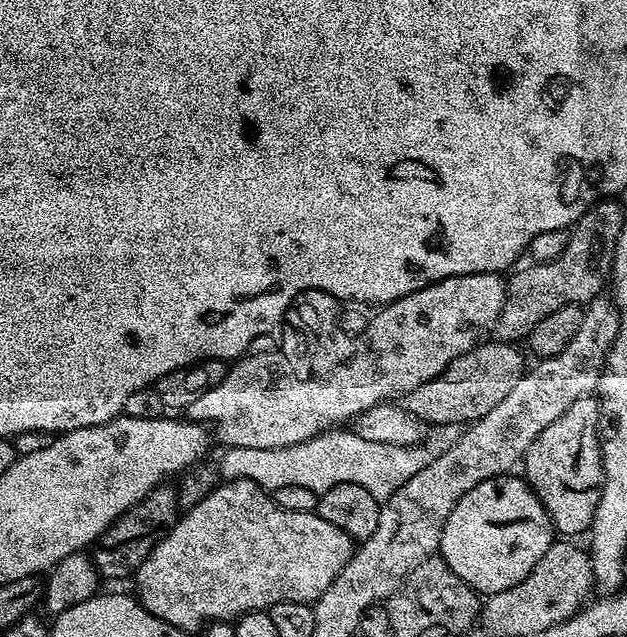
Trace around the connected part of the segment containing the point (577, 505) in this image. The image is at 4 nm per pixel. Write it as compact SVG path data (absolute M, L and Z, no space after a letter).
M593 395L582 396L552 426L544 426L524 457L524 479L546 507L555 533L578 538L594 521L602 493L602 444L598 441L599 403Z

